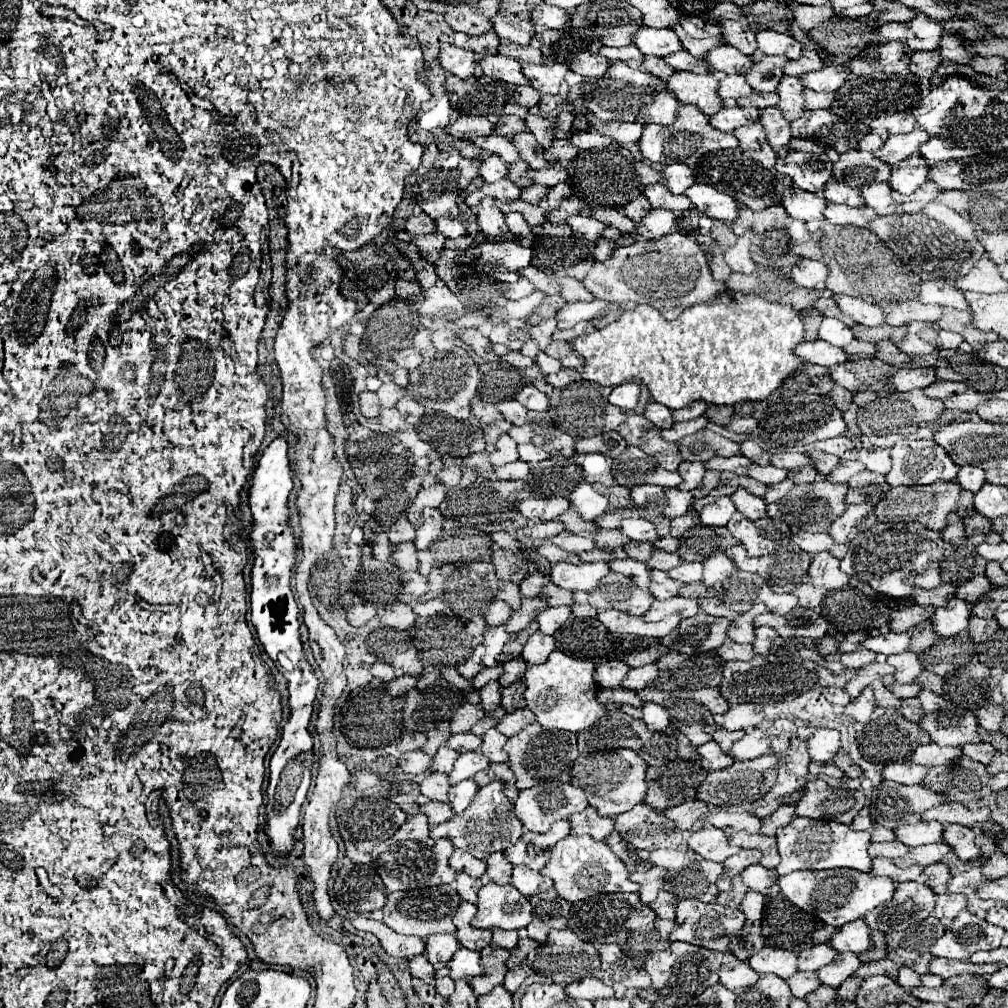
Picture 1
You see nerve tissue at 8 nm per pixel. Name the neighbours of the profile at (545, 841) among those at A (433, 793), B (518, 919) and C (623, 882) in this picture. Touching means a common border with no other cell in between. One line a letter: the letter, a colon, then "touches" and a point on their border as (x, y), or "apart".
A: apart
B: apart
C: touches (550, 848)

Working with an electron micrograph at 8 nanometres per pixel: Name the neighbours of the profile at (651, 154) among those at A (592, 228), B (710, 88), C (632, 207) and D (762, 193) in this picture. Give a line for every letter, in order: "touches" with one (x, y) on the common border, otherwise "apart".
A: apart
B: touches (695, 108)
C: apart
D: touches (717, 152)

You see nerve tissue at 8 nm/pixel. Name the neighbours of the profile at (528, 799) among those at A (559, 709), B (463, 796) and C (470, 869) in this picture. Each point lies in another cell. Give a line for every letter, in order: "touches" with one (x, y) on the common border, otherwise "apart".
A: apart
B: apart
C: apart

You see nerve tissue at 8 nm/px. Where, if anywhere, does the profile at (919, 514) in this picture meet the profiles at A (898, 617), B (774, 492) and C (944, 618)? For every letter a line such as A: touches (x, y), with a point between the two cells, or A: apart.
A: apart
B: apart
C: apart

